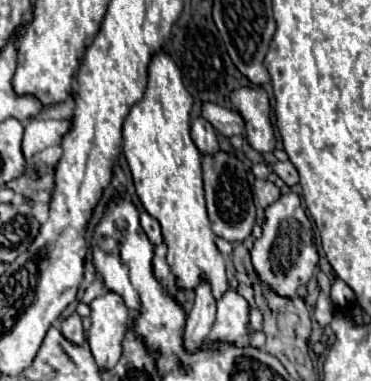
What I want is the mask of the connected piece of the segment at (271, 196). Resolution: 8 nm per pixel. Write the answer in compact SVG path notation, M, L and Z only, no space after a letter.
M256 179L253 184L253 195L261 207L269 207L279 199L279 187L267 179Z

